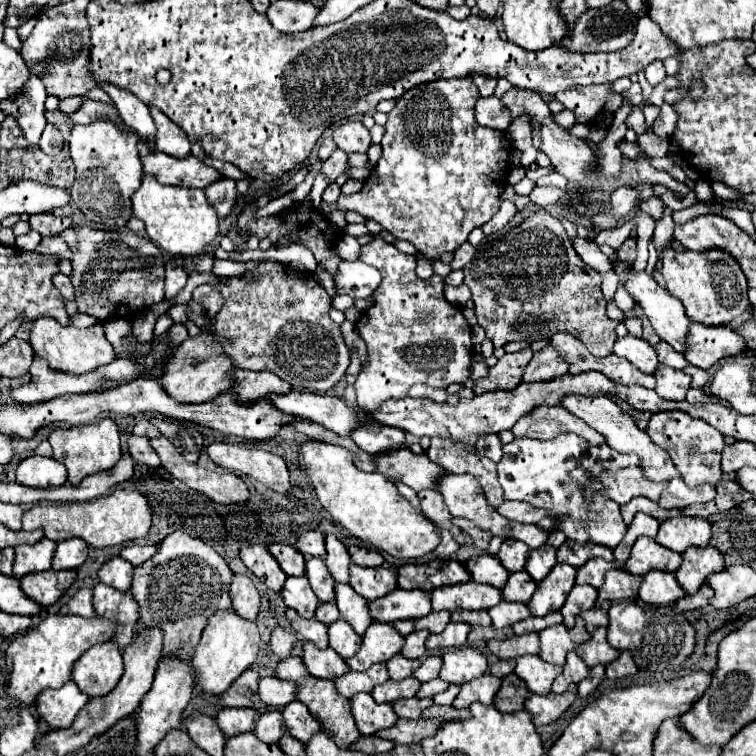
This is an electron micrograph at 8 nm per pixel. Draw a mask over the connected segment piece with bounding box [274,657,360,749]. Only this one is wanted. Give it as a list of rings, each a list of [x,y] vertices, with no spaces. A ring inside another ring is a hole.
[[[300,657],[282,659],[274,669],[274,677],[296,683],[296,699],[308,707],[312,717],[316,721],[320,721],[322,731],[326,731],[340,749],[348,749],[348,745],[360,737],[360,731],[356,729],[356,723],[352,719],[352,713],[350,713],[350,701],[336,691],[336,685],[332,679],[316,679],[316,677],[308,675]]]

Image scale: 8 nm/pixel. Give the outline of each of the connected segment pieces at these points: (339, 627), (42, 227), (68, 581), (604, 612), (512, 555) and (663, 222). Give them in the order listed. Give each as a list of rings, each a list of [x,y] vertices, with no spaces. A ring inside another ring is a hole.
[[[334,621],[332,625],[328,625],[328,635],[330,635],[330,647],[344,659],[354,657],[360,649],[360,641],[362,637],[352,629],[352,625],[348,625],[348,621]]]
[[[36,213],[36,215],[30,215],[28,223],[40,235],[56,235],[56,233],[62,233],[64,229],[74,227],[72,217],[56,217],[54,213]]]
[[[40,571],[20,577],[20,589],[26,593],[28,599],[36,601],[42,607],[56,603],[64,591],[72,585],[76,571]]]
[[[592,607],[584,613],[580,613],[582,619],[586,621],[586,631],[592,633],[596,627],[606,627],[608,625],[608,607]]]
[[[504,539],[502,547],[498,551],[498,559],[510,573],[514,573],[514,571],[524,569],[528,553],[530,553],[528,545],[524,545],[520,541],[514,541],[514,539]]]
[[[664,205],[664,213],[660,220],[655,223],[652,237],[653,244],[658,252],[658,261],[655,268],[660,271],[660,253],[672,241],[675,223],[672,219],[673,212]]]

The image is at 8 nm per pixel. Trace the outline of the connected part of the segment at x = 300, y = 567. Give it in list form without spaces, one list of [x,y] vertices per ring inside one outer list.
[[[272,543],[268,549],[278,559],[286,575],[304,575],[304,557],[296,547],[284,543]]]

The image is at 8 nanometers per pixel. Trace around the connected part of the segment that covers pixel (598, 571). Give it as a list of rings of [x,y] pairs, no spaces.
[[[596,557],[596,559],[590,559],[588,563],[584,563],[580,569],[578,569],[578,575],[576,575],[576,583],[588,583],[596,589],[600,589],[604,585],[604,573],[618,567],[614,561],[606,561],[602,557]]]

